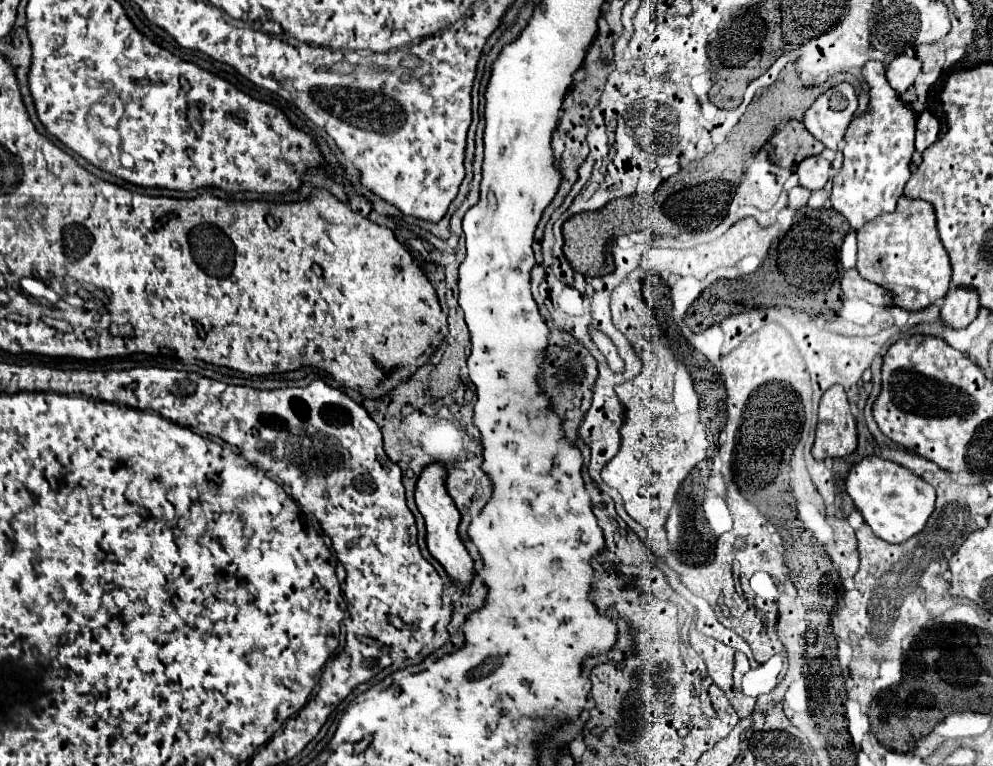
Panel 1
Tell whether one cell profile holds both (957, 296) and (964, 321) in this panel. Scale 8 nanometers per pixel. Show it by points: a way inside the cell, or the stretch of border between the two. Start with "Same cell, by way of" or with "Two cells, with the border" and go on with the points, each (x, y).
Same cell, by way of (959, 309)

